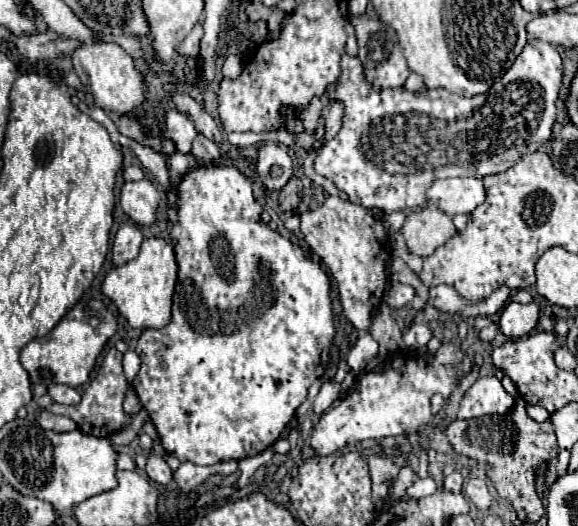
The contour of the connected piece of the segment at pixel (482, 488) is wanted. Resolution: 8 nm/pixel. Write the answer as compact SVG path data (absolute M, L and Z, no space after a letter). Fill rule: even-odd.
M469 479L467 495L469 495L471 503L479 509L487 509L493 503L493 497L489 495L489 489L487 489L483 479Z

